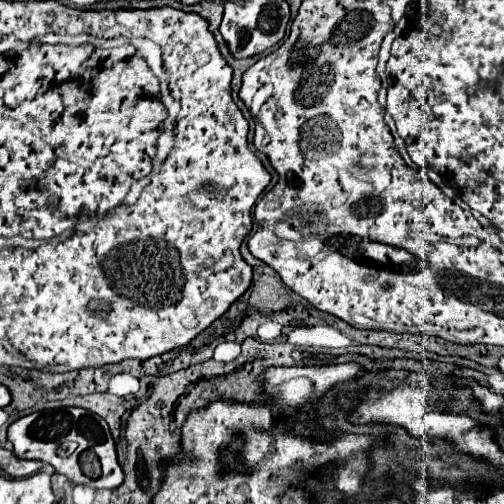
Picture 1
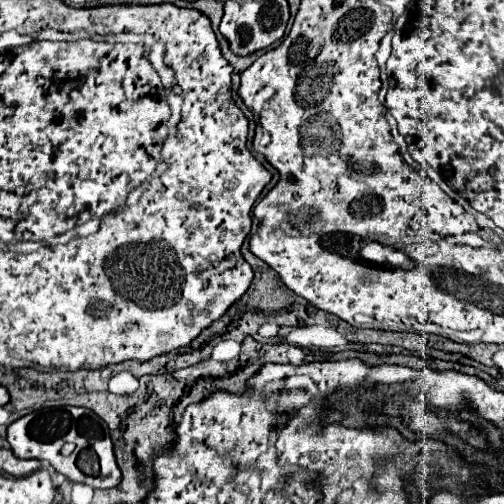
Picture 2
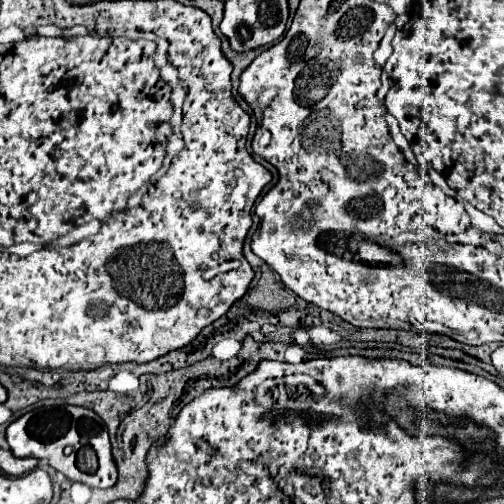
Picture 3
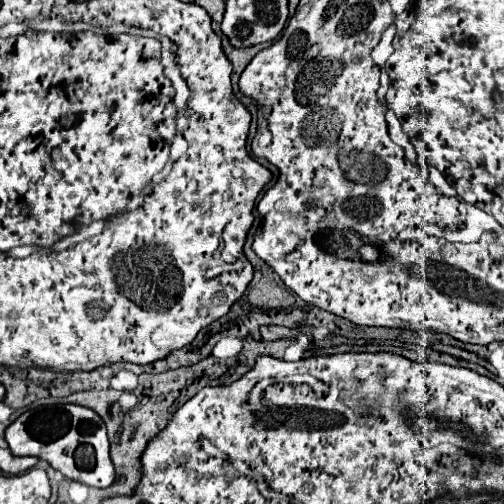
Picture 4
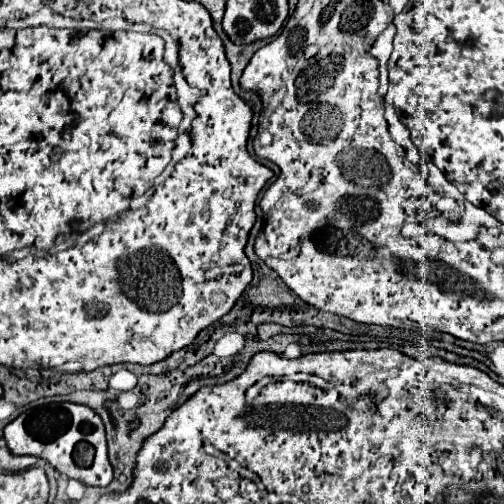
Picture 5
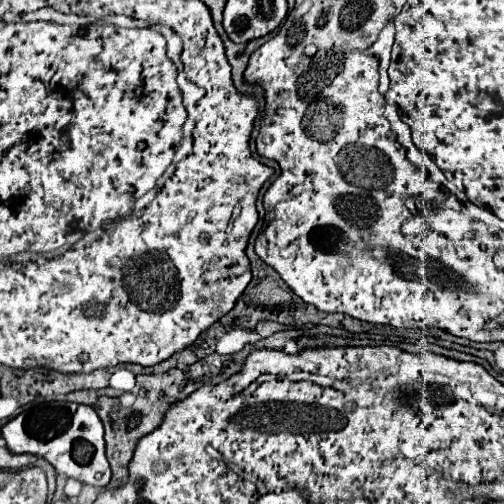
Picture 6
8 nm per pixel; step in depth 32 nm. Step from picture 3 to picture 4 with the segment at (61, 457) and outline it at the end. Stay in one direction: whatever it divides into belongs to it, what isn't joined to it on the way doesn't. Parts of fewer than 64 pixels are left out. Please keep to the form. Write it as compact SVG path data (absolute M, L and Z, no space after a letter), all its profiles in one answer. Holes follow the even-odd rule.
M58 404L58 406L48 406L46 410L36 410L36 412L24 412L20 414L8 428L6 428L6 442L10 446L10 452L16 456L36 456L46 460L54 470L62 472L70 480L78 480L86 486L96 486L96 488L108 488L114 482L114 464L108 454L108 436L106 436L106 426L94 410L86 406L76 406L76 404Z

